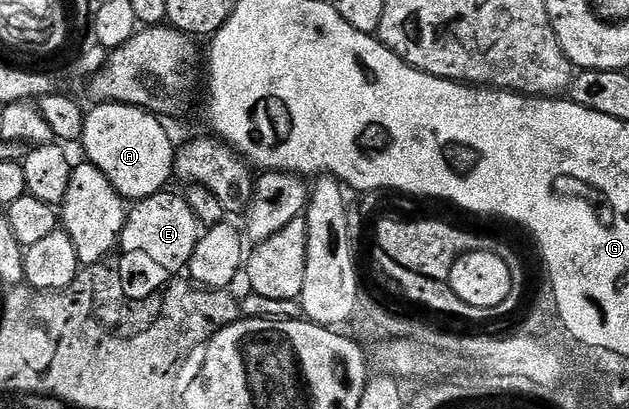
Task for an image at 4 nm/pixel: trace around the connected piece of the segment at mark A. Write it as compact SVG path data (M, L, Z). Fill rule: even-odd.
M102 102L94 107L94 110L86 113L79 143L80 149L85 149L87 161L99 168L99 172L111 180L111 184L126 200L140 200L160 194L170 185L169 178L171 182L174 177L175 142L169 139L165 131L166 123L148 110L122 102Z

